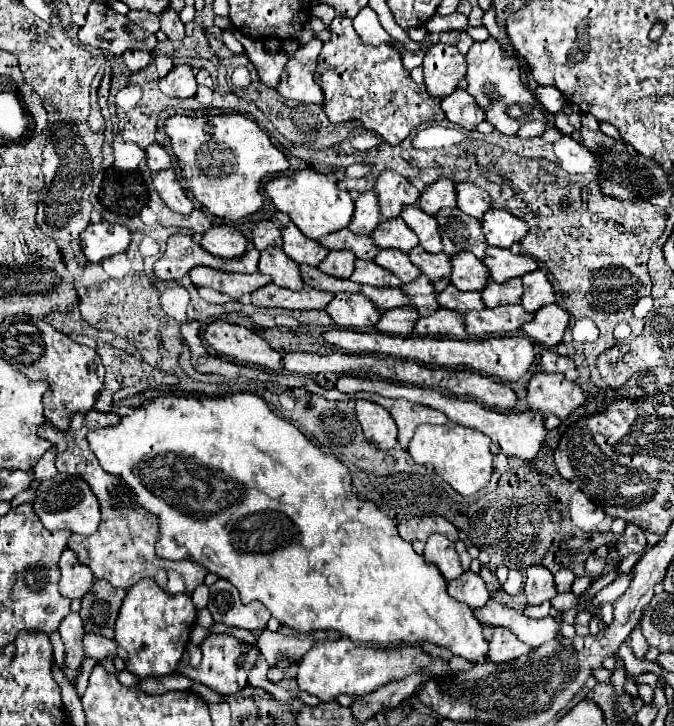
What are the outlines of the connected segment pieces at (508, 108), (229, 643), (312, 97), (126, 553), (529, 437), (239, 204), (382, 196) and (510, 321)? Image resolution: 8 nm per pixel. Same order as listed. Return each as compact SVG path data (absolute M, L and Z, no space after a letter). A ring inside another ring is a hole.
M489 38L485 42L475 42L467 54L467 64L469 64L467 92L475 96L477 104L481 104L481 108L487 112L489 124L493 124L501 134L515 136L519 126L531 120L547 122L545 110L537 104L533 92L523 84L517 62L501 50L495 38Z
M211 634L205 638L205 642L201 644L203 650L203 660L197 668L193 666L179 666L179 674L187 676L193 682L205 684L211 690L231 696L237 694L239 690L243 690L247 686L247 676L251 672L251 668L255 666L255 658L257 658L257 646L249 646L249 644L241 644L235 636L229 634Z
M313 38L307 46L299 48L291 56L277 84L277 92L281 96L289 100L297 100L297 102L313 102L313 104L323 102L323 92L313 78L321 46L323 46L321 40Z
M91 410L87 414L75 414L71 418L71 428L67 432L55 432L49 422L45 422L39 428L39 436L49 440L57 448L57 470L79 474L95 492L101 504L101 524L99 530L91 536L71 536L67 542L67 548L71 548L77 554L77 560L91 568L95 578L111 582L115 588L131 588L141 578L153 578L161 590L167 594L193 594L193 590L203 584L207 570L191 560L183 562L171 562L171 560L159 560L155 556L155 542L157 542L157 518L149 512L145 512L141 506L137 506L131 490L125 486L123 480L119 480L113 474L107 474L103 468L99 468L97 458L93 456L89 444L87 444L87 432L93 428L105 428L119 422L121 416L109 412L97 412Z
M343 376L337 380L337 390L341 392L375 392L379 396L385 398L405 398L409 402L415 404L423 404L435 410L441 410L449 420L461 424L461 426L469 426L475 430L481 430L483 434L489 434L491 438L491 452L493 454L505 454L505 456L519 456L521 460L533 460L541 448L541 444L545 442L547 436L547 428L543 422L543 416L537 412L497 412L491 410L479 402L473 400L465 400L465 398L455 398L449 394L443 394L439 390L433 388L417 388L417 386L403 386L403 384L395 384L395 382L387 382L387 380L365 380L365 378L353 378L353 376Z
M225 114L213 118L171 116L165 122L173 152L179 160L183 178L193 196L217 218L237 222L263 208L259 184L273 174L289 170L287 156L277 150L267 134L241 114Z
M385 170L375 184L375 192L379 196L381 214L385 218L397 218L401 214L401 208L415 204L421 196L421 192L409 184L409 180L397 172Z
M497 306L493 310L485 308L481 312L465 312L467 332L477 338L517 332L529 320L533 320L533 312L527 312L521 306Z

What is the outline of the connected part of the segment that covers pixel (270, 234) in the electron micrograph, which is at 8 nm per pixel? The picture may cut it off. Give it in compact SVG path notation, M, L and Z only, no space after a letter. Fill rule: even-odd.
M263 220L263 222L255 224L255 228L253 228L253 246L257 250L265 250L267 246L281 246L281 244L283 244L281 232L273 222Z

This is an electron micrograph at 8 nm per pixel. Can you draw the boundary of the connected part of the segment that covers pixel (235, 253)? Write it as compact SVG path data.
M213 226L203 234L201 246L217 258L233 260L247 252L249 240L233 226Z

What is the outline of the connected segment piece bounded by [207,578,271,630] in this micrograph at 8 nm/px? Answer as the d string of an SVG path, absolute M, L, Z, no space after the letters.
M219 578L209 590L207 610L215 622L245 630L263 630L267 626L267 620L271 618L269 610L261 602L241 604L239 592L231 582Z

